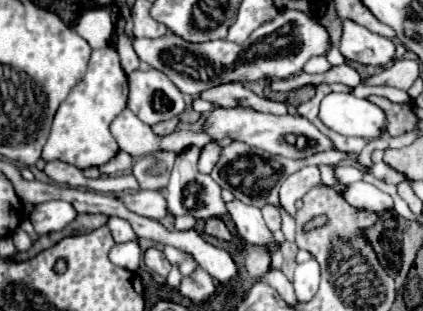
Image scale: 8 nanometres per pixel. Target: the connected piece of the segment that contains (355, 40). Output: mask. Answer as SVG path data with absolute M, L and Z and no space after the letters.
M344 20L342 22L342 40L340 40L340 52L346 60L360 62L360 64L372 64L372 66L384 66L394 60L394 42L370 32L368 28Z

